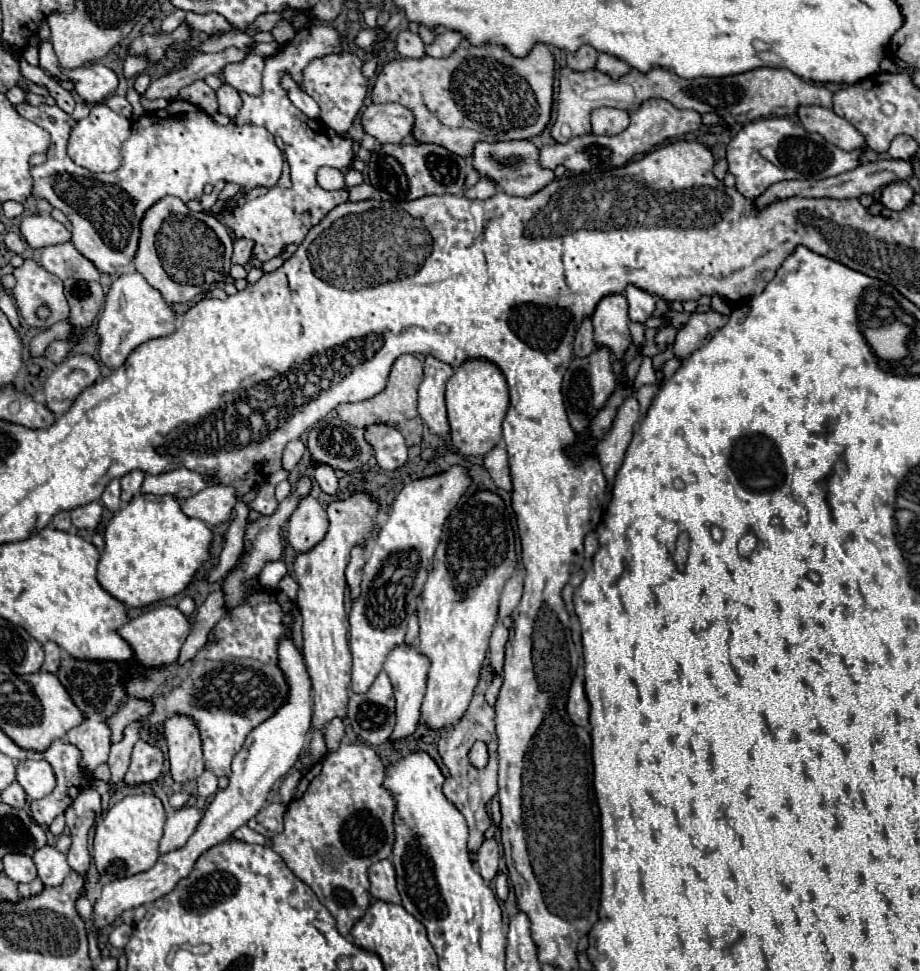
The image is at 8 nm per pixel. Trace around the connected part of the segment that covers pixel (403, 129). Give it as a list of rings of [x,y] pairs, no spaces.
[[[369,104],[361,114],[365,134],[373,136],[379,144],[401,144],[411,134],[413,114],[401,104]]]

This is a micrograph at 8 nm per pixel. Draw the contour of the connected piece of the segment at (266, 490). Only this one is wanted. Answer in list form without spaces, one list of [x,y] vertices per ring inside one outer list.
[[[285,468],[277,470],[275,474],[271,474],[271,476],[269,476],[269,480],[259,488],[257,496],[249,502],[249,508],[251,508],[253,512],[259,512],[261,516],[273,514],[273,512],[275,512],[275,508],[277,508],[277,500],[275,500],[275,486],[277,486],[277,482],[287,480],[287,476],[289,476],[289,472],[287,472]]]

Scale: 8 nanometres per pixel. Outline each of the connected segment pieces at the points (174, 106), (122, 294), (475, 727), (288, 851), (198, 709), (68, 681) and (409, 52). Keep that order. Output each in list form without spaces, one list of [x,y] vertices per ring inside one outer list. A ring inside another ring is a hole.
[[[171,100],[167,108],[157,112],[145,112],[139,120],[133,124],[133,132],[129,140],[123,144],[123,164],[113,174],[93,174],[81,166],[77,166],[65,152],[69,130],[75,124],[75,120],[63,112],[59,106],[31,106],[27,102],[17,106],[17,112],[23,118],[29,118],[37,126],[45,128],[51,134],[51,146],[47,150],[47,160],[41,166],[31,168],[33,176],[33,196],[45,198],[53,208],[61,210],[69,222],[71,222],[71,242],[73,246],[89,258],[101,272],[117,274],[123,266],[133,262],[133,256],[137,252],[137,240],[139,240],[139,222],[143,212],[153,206],[163,196],[177,196],[183,202],[195,198],[199,200],[203,194],[205,184],[217,184],[219,180],[235,182],[245,186],[247,190],[253,186],[275,186],[281,176],[281,150],[273,142],[273,134],[267,132],[261,126],[235,126],[233,122],[227,126],[215,124],[209,114],[205,114],[195,104],[183,102],[183,100]]]
[[[123,274],[121,278],[113,280],[111,290],[105,296],[105,308],[97,322],[97,334],[99,334],[99,358],[109,368],[119,368],[125,358],[143,342],[151,338],[169,336],[175,332],[175,318],[177,314],[173,308],[161,298],[161,292],[149,286],[149,282],[139,274]]]
[[[483,666],[479,684],[475,688],[473,700],[471,700],[465,716],[459,720],[459,724],[455,724],[451,730],[447,730],[443,734],[443,738],[439,740],[439,756],[443,758],[443,764],[449,770],[449,778],[443,784],[443,794],[453,802],[453,806],[459,808],[459,812],[467,820],[467,826],[469,826],[469,854],[471,854],[473,862],[477,860],[477,850],[483,844],[483,832],[491,826],[491,820],[489,820],[489,814],[487,814],[487,804],[498,792],[498,744],[497,734],[495,734],[495,710],[485,700],[485,690],[489,688],[491,680],[493,680],[493,668]],[[476,741],[482,741],[488,747],[489,762],[482,769],[471,766],[469,760],[467,760],[467,752],[469,752],[471,744]]]
[[[341,744],[337,752],[327,754],[317,762],[303,778],[299,796],[289,802],[285,812],[285,830],[283,834],[273,836],[271,848],[281,854],[289,864],[293,874],[301,878],[319,898],[319,902],[333,914],[337,920],[337,930],[349,938],[351,928],[365,916],[365,910],[371,904],[369,896],[369,866],[379,860],[387,860],[393,854],[393,794],[385,790],[385,766],[377,752],[369,744]]]
[[[263,590],[255,596],[249,596],[247,604],[237,606],[227,614],[209,634],[209,640],[203,650],[197,652],[199,658],[189,660],[185,666],[169,666],[161,670],[147,670],[141,666],[131,666],[131,678],[127,682],[127,692],[137,698],[149,698],[155,702],[155,712],[149,716],[147,724],[151,734],[173,714],[189,714],[197,724],[203,740],[203,756],[205,768],[211,768],[215,776],[231,774],[231,760],[241,750],[247,734],[267,720],[285,700],[287,682],[277,668],[277,640],[283,634],[283,610],[275,600],[275,590]]]
[[[65,654],[57,678],[65,686],[73,704],[81,710],[81,714],[85,714],[85,722],[69,730],[65,738],[83,752],[81,760],[83,768],[95,770],[99,764],[105,764],[109,756],[111,748],[109,718],[113,718],[113,714],[117,714],[121,704],[129,698],[129,694],[125,694],[125,678],[129,678],[129,666],[121,666],[121,662],[85,662]]]
[[[401,30],[401,32],[397,34],[397,38],[395,38],[395,48],[397,48],[397,52],[399,52],[401,56],[405,56],[405,58],[421,58],[421,56],[425,56],[425,54],[423,54],[425,44],[423,44],[421,36],[415,34],[415,32],[411,32],[411,30]]]

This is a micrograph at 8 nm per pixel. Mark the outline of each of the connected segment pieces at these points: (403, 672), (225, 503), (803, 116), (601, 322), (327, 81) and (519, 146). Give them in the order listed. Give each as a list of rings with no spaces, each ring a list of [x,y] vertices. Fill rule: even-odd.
[[[405,644],[395,646],[391,650],[391,654],[385,660],[385,672],[391,678],[393,684],[393,692],[395,692],[395,700],[397,700],[397,708],[395,708],[395,728],[389,740],[401,740],[411,736],[417,730],[419,724],[419,708],[421,708],[421,700],[425,696],[425,682],[427,682],[427,668],[429,668],[429,660],[419,654],[419,650],[415,646],[407,648]]]
[[[207,486],[205,490],[197,492],[195,496],[181,502],[181,512],[189,518],[203,520],[211,526],[227,522],[231,510],[235,506],[235,490],[231,486]]]
[[[799,106],[797,110],[799,122],[809,132],[819,132],[827,142],[833,142],[841,150],[855,150],[865,148],[863,136],[841,116],[833,110],[823,106]]]
[[[607,294],[595,306],[591,316],[597,346],[609,346],[611,352],[621,358],[629,348],[629,314],[627,298],[623,294]]]
[[[341,52],[341,54],[327,54],[325,58],[315,58],[303,70],[303,80],[301,80],[303,90],[319,104],[321,108],[319,120],[337,134],[345,134],[349,130],[353,118],[357,116],[365,100],[369,80],[361,74],[361,64],[363,62],[355,54]]]
[[[531,140],[513,142],[475,142],[473,146],[473,168],[495,186],[499,186],[509,196],[531,196],[543,186],[547,186],[555,174],[539,164],[539,148]]]

